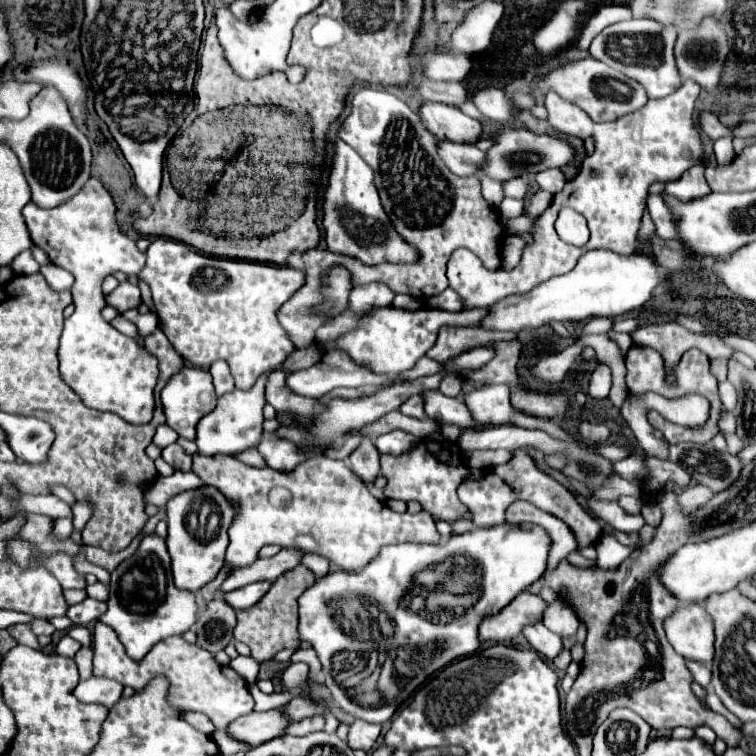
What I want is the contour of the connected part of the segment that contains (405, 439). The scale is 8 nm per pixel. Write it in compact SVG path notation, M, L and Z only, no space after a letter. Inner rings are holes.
M394 430L394 432L378 436L374 446L378 448L380 454L402 454L404 450L410 450L416 442L418 442L416 436L402 430Z

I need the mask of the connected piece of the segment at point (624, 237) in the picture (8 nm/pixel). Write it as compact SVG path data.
M684 82L680 90L668 98L648 100L648 104L632 114L620 116L614 122L596 124L584 114L576 104L566 102L556 92L548 92L546 108L548 122L568 136L578 136L582 140L592 137L596 148L592 156L584 160L584 168L576 180L566 182L564 190L558 192L552 200L552 210L564 206L574 208L588 220L590 240L586 246L570 246L562 242L536 242L540 250L526 250L522 258L532 258L536 262L536 278L532 282L544 282L552 276L570 272L578 258L594 248L608 248L618 254L636 252L638 240L636 232L646 210L648 188L654 182L672 182L678 180L688 168L704 162L704 148L700 130L694 126L694 102L700 94L700 86L694 82Z

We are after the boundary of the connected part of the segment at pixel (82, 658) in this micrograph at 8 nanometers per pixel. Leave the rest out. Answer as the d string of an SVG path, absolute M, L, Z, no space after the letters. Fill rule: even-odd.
M82 648L78 654L76 654L76 664L78 664L78 672L80 672L80 678L82 680L88 680L92 674L92 648Z

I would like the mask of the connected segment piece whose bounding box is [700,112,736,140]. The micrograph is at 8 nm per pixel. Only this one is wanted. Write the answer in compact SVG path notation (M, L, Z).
M704 112L702 114L702 118L700 118L700 124L702 124L702 130L712 138L712 140L716 140L716 138L722 138L722 136L734 136L732 134L732 130L736 128L736 124L734 126L726 126L726 124L722 124L714 114L710 114L710 112Z

